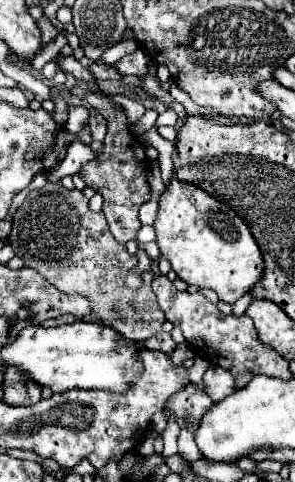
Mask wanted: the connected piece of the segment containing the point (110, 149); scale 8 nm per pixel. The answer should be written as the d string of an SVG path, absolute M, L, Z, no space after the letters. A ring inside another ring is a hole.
M57 55L55 57L55 63L61 67L61 71L65 73L71 73L77 81L77 85L73 87L73 93L79 95L81 99L85 99L91 107L95 107L107 121L107 135L105 135L105 147L103 151L97 155L95 161L87 163L79 175L83 177L83 181L93 187L97 193L103 195L103 213L107 217L107 223L109 223L109 229L113 233L113 237L119 241L119 243L127 243L131 239L137 237L137 231L141 227L141 221L139 221L139 207L149 201L151 197L151 191L149 191L149 185L147 185L147 177L145 177L145 171L147 171L147 161L145 161L145 145L141 141L137 141L133 135L131 135L131 125L129 125L129 119L125 115L125 109L115 109L115 101L113 97L109 95L103 95L101 91L97 89L91 89L93 83L97 83L97 77L91 73L89 67L83 67L75 57L63 57L63 55Z

